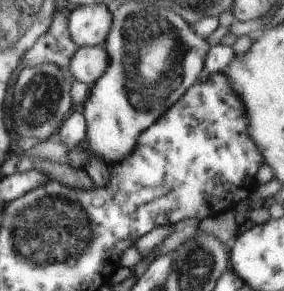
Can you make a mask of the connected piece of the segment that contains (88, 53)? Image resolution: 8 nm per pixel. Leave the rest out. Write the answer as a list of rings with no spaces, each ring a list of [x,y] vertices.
[[[103,45],[80,47],[69,64],[71,80],[92,86],[107,70],[109,56]]]

